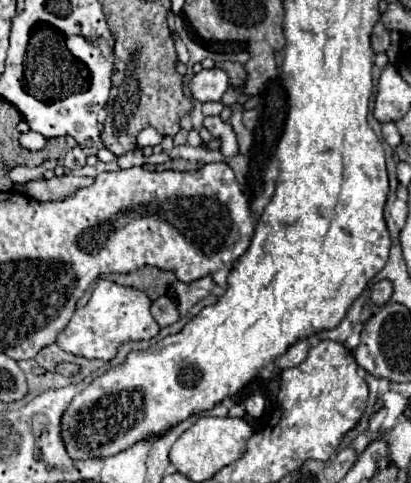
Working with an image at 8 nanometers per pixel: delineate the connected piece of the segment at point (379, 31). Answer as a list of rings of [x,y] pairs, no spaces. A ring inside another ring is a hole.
[[[379,20],[371,32],[371,46],[373,46],[373,52],[379,54],[379,52],[387,52],[387,48],[391,46],[391,38],[389,38],[389,30],[385,28],[385,24]]]

